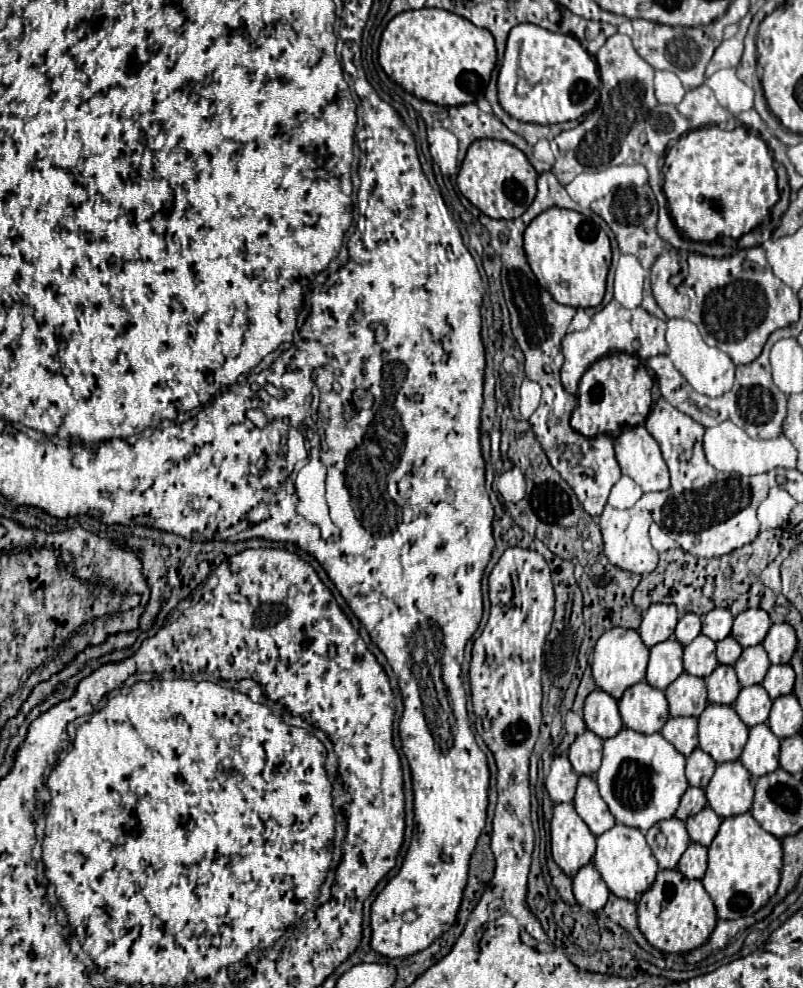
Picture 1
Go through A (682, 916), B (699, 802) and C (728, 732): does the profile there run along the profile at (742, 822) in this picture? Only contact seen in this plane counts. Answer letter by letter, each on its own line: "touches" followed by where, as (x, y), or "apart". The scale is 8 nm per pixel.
A: touches (711, 899)
B: apart
C: apart

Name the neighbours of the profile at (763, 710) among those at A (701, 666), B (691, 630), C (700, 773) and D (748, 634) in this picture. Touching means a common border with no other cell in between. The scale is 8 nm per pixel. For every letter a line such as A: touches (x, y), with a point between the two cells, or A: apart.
A: apart
B: apart
C: apart
D: apart

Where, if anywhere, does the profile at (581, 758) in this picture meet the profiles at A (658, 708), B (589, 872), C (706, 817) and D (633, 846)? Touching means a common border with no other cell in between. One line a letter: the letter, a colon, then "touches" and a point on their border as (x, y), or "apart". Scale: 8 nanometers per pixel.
A: apart
B: apart
C: apart
D: apart

